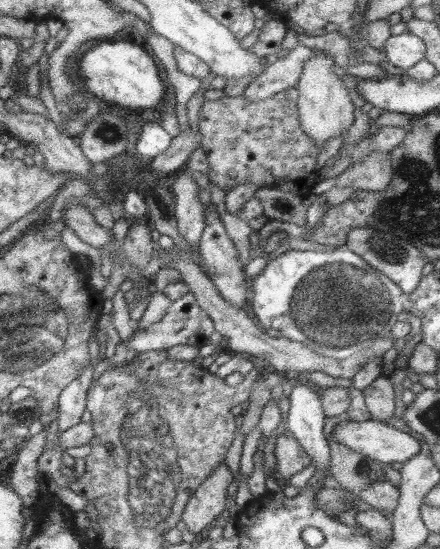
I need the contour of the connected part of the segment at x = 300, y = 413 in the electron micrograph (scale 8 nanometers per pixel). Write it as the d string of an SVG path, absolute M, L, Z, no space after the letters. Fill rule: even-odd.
M294 379L290 393L290 408L287 416L287 431L291 432L317 470L327 472L331 466L329 438L323 433L325 413L323 412L320 395L313 390L312 385L301 384Z

